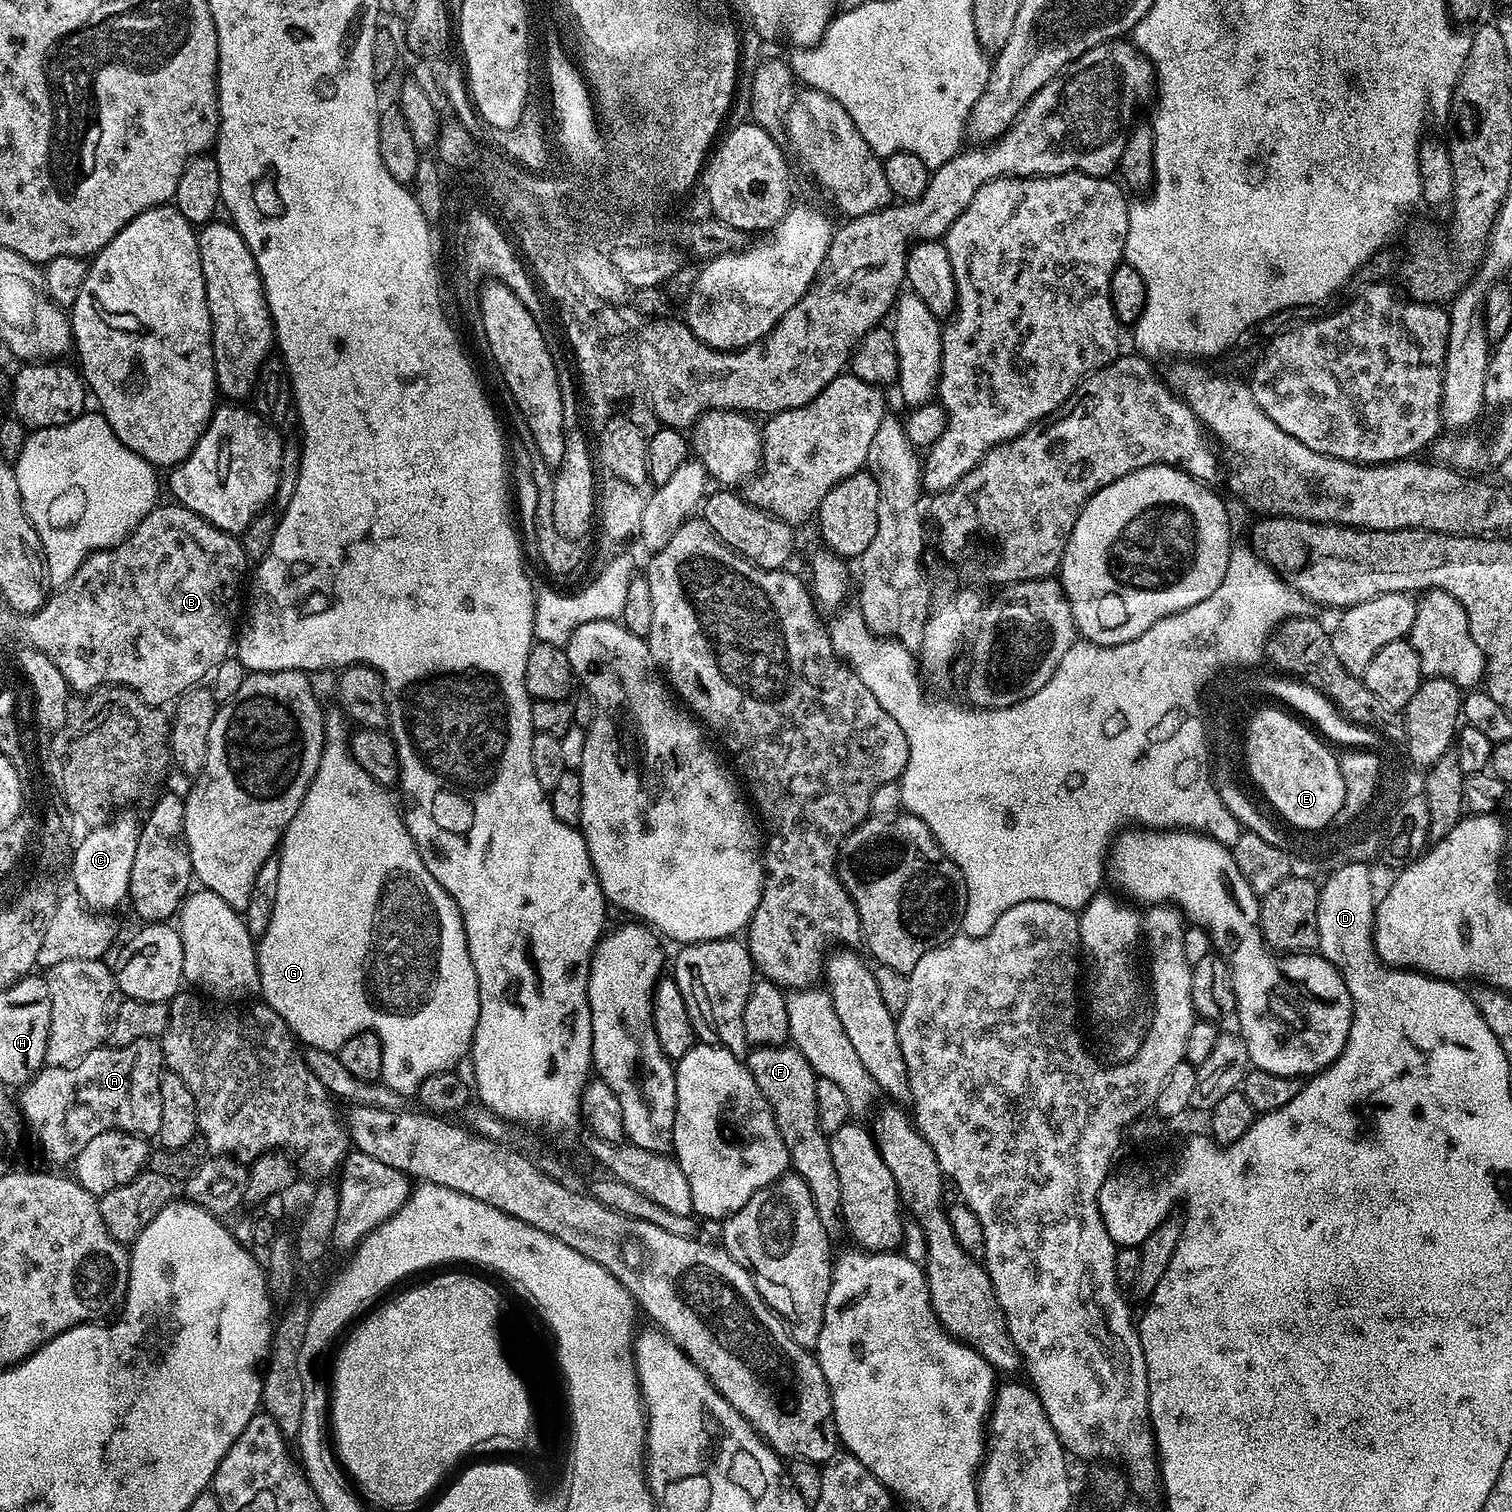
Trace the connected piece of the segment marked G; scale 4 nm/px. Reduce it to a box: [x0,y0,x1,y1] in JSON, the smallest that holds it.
[256,711,480,1098]

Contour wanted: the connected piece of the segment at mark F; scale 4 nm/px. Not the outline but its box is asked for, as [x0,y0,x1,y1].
[746,1044,844,1238]

